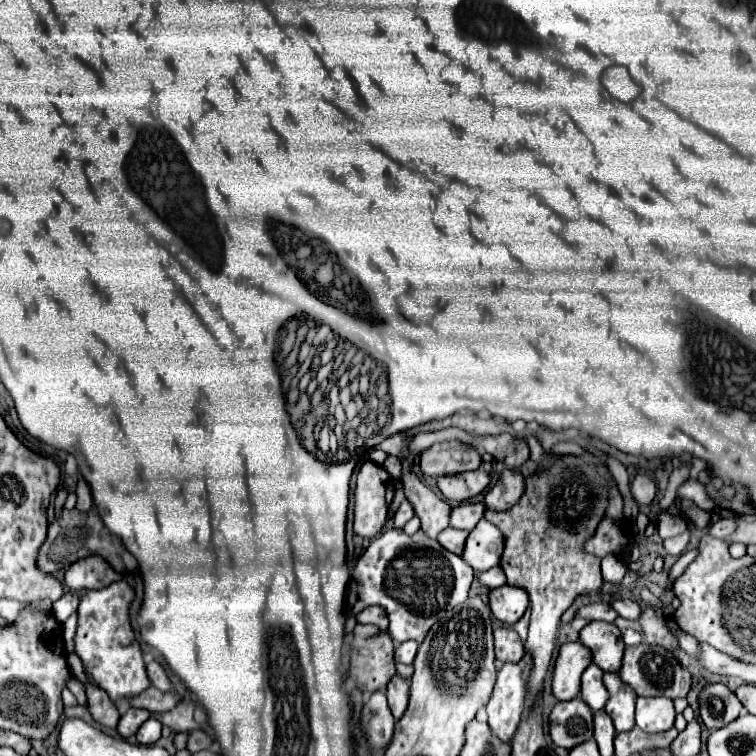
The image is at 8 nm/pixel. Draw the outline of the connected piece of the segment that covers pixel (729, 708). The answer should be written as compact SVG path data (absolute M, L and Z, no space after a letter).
M724 684L706 686L698 700L700 700L700 718L708 730L730 724L740 716L744 708L742 702L736 698L736 694L730 692Z

